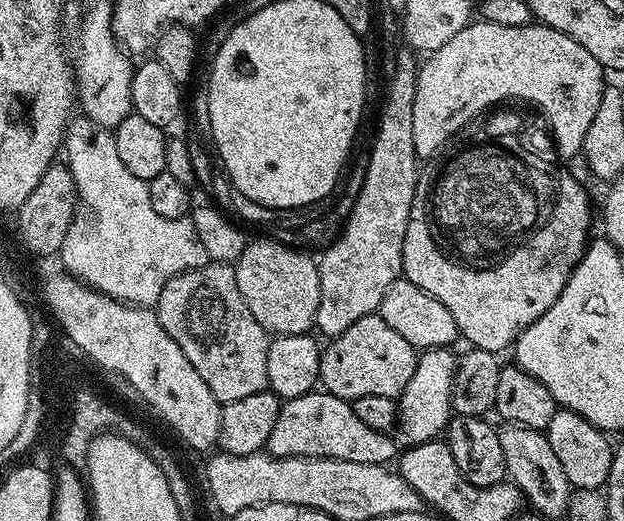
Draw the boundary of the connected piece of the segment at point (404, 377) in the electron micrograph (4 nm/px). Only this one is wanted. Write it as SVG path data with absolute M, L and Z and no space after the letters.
M380 313L364 315L343 329L341 335L332 336L333 343L321 353L320 386L335 397L350 401L359 397L378 396L397 399L407 389L407 381L417 368L418 348L412 347L387 321L383 321Z

